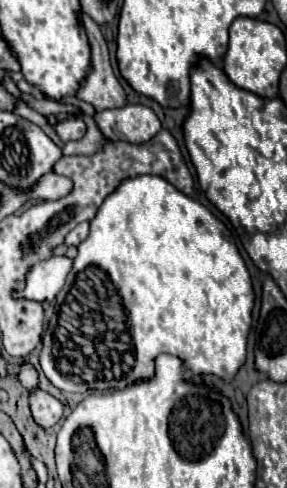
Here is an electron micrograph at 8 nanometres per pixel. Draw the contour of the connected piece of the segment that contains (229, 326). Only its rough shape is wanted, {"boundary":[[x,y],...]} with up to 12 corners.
{"boundary":[[121,180],[55,298],[65,392],[231,380],[253,286],[203,204]]}

